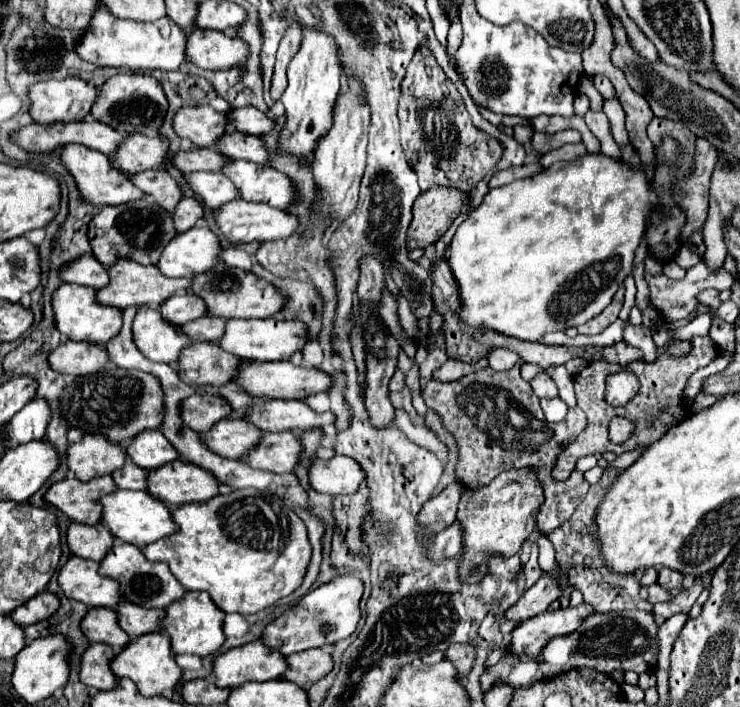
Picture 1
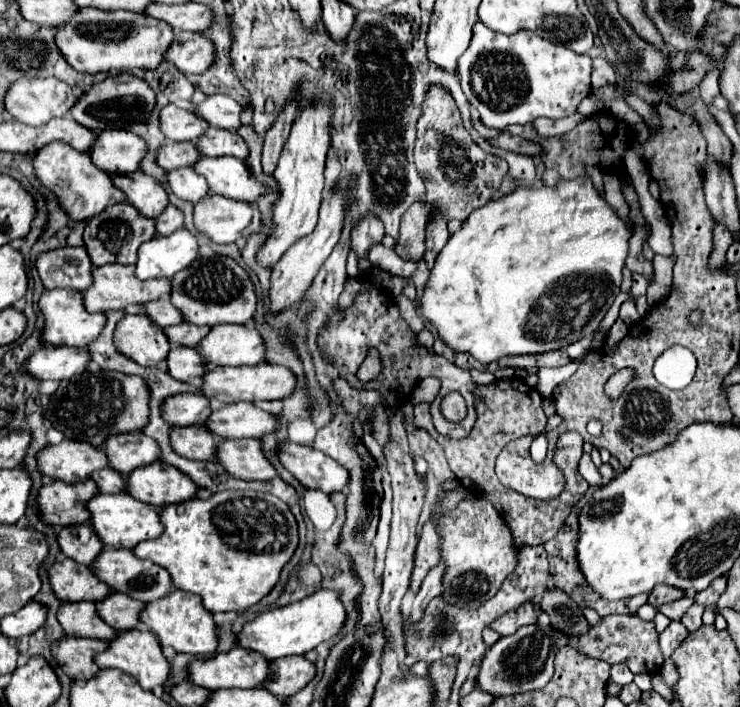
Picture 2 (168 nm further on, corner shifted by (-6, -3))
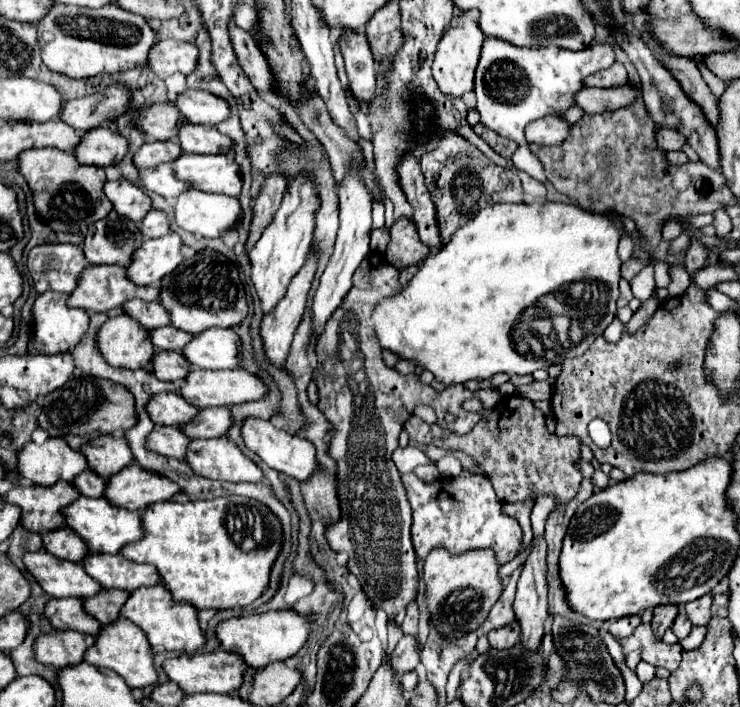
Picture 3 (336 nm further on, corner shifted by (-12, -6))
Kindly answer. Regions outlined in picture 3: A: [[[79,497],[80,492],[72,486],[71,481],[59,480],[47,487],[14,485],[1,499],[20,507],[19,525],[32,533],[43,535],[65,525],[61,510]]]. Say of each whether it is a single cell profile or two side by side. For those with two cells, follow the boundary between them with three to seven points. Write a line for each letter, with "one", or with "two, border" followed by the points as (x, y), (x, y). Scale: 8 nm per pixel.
A: one

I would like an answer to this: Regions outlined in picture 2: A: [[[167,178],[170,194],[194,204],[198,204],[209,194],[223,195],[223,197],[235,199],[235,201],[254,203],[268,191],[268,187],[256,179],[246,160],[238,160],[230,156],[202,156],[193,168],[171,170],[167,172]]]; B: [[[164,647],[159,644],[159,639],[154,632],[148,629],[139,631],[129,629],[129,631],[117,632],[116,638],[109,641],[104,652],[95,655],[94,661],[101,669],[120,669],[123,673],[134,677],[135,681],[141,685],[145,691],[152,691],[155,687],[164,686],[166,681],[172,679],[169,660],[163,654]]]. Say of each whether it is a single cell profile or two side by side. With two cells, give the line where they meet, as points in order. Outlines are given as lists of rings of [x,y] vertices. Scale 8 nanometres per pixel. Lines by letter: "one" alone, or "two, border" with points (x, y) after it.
A: two, border (192, 168), (205, 178), (211, 193)
B: one

